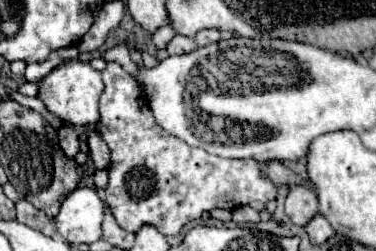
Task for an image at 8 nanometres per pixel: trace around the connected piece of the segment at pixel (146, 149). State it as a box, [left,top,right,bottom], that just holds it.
[97,63,277,235]

